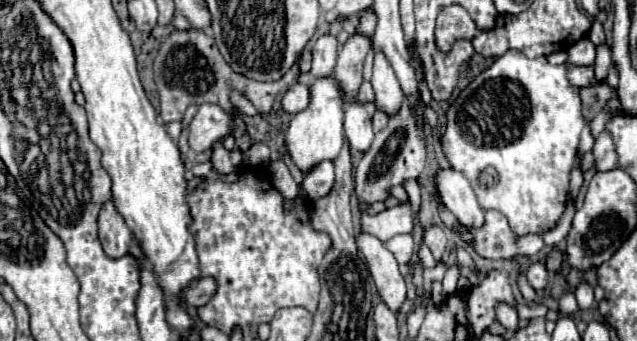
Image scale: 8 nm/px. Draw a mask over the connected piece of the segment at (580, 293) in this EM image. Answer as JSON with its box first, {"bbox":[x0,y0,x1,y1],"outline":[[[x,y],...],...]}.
{"bbox":[575,281,595,309],"outline":[[[581,281],[577,285],[577,289],[575,289],[575,299],[577,299],[577,303],[579,303],[581,309],[593,307],[595,305],[595,301],[593,301],[593,287],[587,281]]]}

